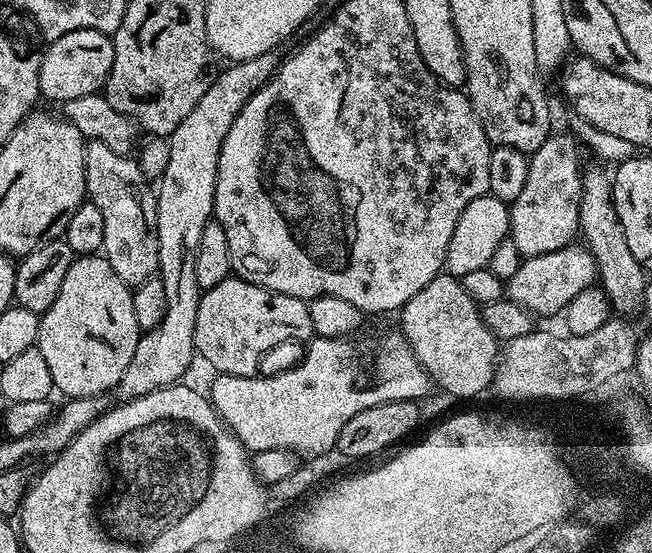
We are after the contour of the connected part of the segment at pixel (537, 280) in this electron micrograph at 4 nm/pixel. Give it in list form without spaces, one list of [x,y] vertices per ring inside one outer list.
[[[576,242],[562,250],[529,256],[519,262],[521,264],[513,270],[512,277],[507,277],[506,296],[536,318],[552,316],[555,312],[563,313],[574,297],[593,287],[598,280],[596,259],[587,247]]]

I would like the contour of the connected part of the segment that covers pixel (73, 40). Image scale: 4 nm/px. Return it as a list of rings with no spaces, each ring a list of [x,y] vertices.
[[[74,30],[70,34],[62,34],[62,38],[51,41],[47,45],[44,56],[39,57],[40,95],[46,101],[73,100],[86,98],[86,94],[97,94],[108,81],[110,66],[114,66],[114,46],[109,33],[98,30]]]

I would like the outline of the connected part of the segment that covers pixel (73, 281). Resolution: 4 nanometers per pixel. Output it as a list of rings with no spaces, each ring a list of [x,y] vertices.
[[[77,255],[70,270],[66,270],[66,278],[62,281],[62,290],[58,290],[58,298],[54,298],[54,306],[40,316],[35,347],[40,349],[42,358],[46,358],[53,389],[61,392],[61,397],[97,396],[112,392],[119,385],[122,374],[126,374],[126,366],[130,366],[130,358],[134,358],[141,335],[138,318],[134,318],[132,288],[118,278],[103,255]]]

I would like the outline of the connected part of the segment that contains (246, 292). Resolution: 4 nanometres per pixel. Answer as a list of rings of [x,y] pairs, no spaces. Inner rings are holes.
[[[229,278],[218,282],[218,286],[207,289],[201,295],[200,301],[198,302],[198,322],[194,326],[194,342],[196,343],[196,351],[198,353],[199,359],[204,359],[210,367],[213,368],[213,373],[223,374],[226,376],[254,376],[257,375],[258,368],[256,368],[256,359],[259,356],[264,356],[267,352],[272,352],[275,348],[280,348],[283,344],[288,344],[291,340],[304,340],[303,342],[308,342],[313,339],[314,333],[312,330],[312,323],[310,322],[310,310],[308,309],[308,301],[299,300],[294,298],[290,294],[278,294],[277,292],[271,292],[266,290],[262,286],[257,284],[251,284],[245,280],[239,278]]]

